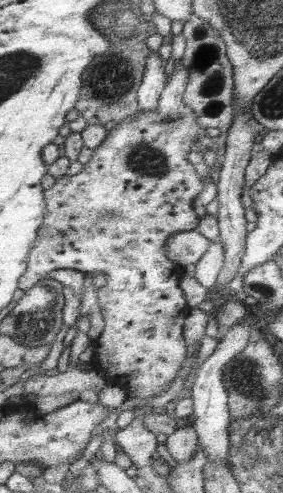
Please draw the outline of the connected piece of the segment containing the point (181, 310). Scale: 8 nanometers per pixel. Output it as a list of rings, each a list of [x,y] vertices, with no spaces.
[[[183,57],[182,59],[180,59],[180,63],[174,68],[174,71],[170,75],[169,80],[167,81],[167,87],[165,88],[165,91],[161,96],[160,105],[156,107],[155,110],[148,110],[148,111],[140,110],[133,116],[127,117],[123,122],[120,122],[119,124],[115,124],[115,126],[109,131],[109,134],[105,137],[105,140],[102,142],[102,145],[100,145],[98,149],[93,150],[91,158],[85,163],[82,173],[79,173],[78,175],[70,175],[70,176],[64,175],[64,177],[58,178],[55,184],[51,188],[48,188],[45,191],[44,197],[47,200],[47,211],[46,211],[46,215],[44,216],[44,223],[42,226],[40,226],[38,241],[36,241],[35,246],[31,249],[31,253],[27,261],[27,264],[28,264],[27,273],[24,274],[22,279],[20,280],[20,287],[19,287],[24,292],[26,290],[31,290],[36,284],[38,284],[38,281],[40,281],[40,279],[44,279],[44,277],[48,278],[48,274],[50,273],[50,271],[56,271],[57,269],[75,269],[76,271],[83,271],[85,274],[86,273],[104,274],[106,276],[106,284],[98,287],[97,300],[98,300],[99,309],[102,310],[101,316],[104,321],[105,327],[101,332],[100,337],[92,343],[92,346],[94,347],[93,348],[94,354],[91,360],[92,367],[96,371],[105,373],[106,381],[108,384],[115,384],[115,385],[121,386],[124,389],[127,388],[131,390],[131,393],[133,393],[133,397],[140,397],[140,398],[146,397],[146,399],[152,399],[152,397],[160,396],[161,395],[160,391],[162,391],[164,387],[166,387],[166,385],[171,385],[171,383],[176,379],[176,376],[179,374],[179,371],[182,369],[183,363],[186,362],[186,359],[187,359],[186,355],[188,355],[188,352],[190,353],[189,347],[187,346],[187,340],[185,339],[184,330],[185,330],[186,319],[188,315],[190,315],[190,311],[192,309],[188,306],[188,301],[186,301],[186,297],[184,297],[184,291],[182,291],[182,287],[180,287],[180,279],[179,279],[179,277],[182,276],[182,273],[184,273],[184,268],[181,264],[176,263],[175,260],[172,260],[167,256],[167,244],[168,242],[171,241],[172,235],[176,235],[178,231],[196,230],[197,227],[199,226],[199,223],[201,222],[199,217],[196,215],[193,203],[197,197],[200,197],[200,194],[204,191],[205,185],[207,183],[205,182],[205,176],[200,175],[200,173],[196,171],[196,167],[194,167],[194,164],[190,162],[190,159],[188,159],[188,155],[190,155],[190,151],[196,150],[196,147],[195,147],[196,141],[200,142],[200,139],[204,135],[206,135],[205,134],[206,128],[200,125],[199,115],[196,113],[196,111],[194,111],[192,108],[189,108],[184,103],[184,92],[187,91],[190,72],[189,72],[189,69],[186,67],[186,64],[182,62],[182,60],[183,60]]]

